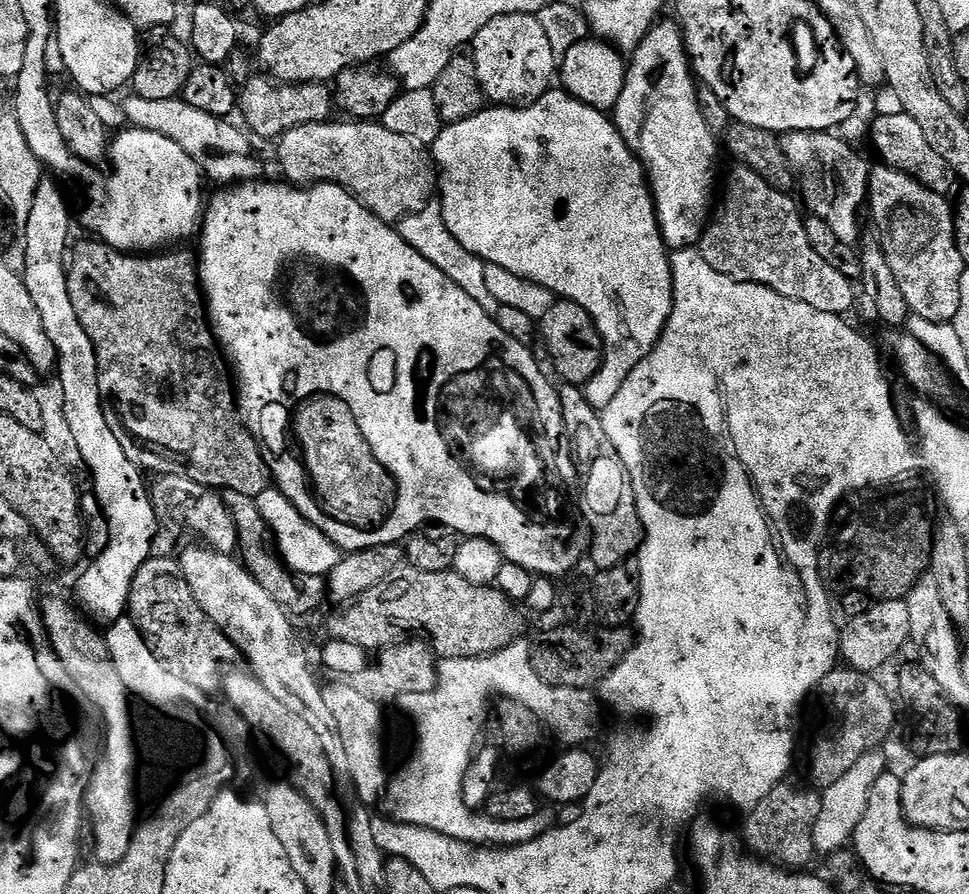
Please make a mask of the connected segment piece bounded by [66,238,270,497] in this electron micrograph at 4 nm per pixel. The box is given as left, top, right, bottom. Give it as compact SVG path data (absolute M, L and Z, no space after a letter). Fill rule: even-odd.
M95 238L87 239L80 240L77 244L75 241L70 248L70 263L66 268L70 286L70 302L74 302L78 320L82 322L82 327L86 330L86 334L89 335L90 342L97 352L98 370L100 371L98 386L100 387L100 396L105 401L106 422L110 422L110 430L114 430L114 438L124 440L125 437L133 436L144 447L146 455L153 456L158 463L164 464L163 471L165 473L182 475L193 479L196 483L202 483L208 488L223 490L225 493L237 492L247 496L260 496L270 487L270 473L264 456L260 452L259 442L256 441L256 437L252 435L240 416L240 405L234 391L233 373L230 371L225 357L217 351L218 341L209 320L197 257L193 253L191 256L188 252L176 252L180 250L168 250L163 254L125 254Z

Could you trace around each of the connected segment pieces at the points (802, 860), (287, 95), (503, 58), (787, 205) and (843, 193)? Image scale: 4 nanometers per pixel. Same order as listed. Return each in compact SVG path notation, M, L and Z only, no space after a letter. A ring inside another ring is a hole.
M787 786L775 788L769 796L762 798L762 802L758 802L756 808L747 813L748 821L744 824L744 840L753 848L749 849L765 861L783 866L788 870L807 869L807 864L818 856L814 842L814 828L818 826L818 814L822 814L822 796L819 791L811 792L808 788L787 788Z
M254 74L238 92L238 112L244 115L247 131L253 137L275 141L294 126L327 124L333 119L334 92L327 83L282 84L267 74Z
M506 14L502 18L494 18L494 22L486 22L486 26L482 26L482 30L478 30L478 34L472 39L470 55L476 61L478 82L484 91L485 101L496 106L527 106L539 100L553 87L554 77L558 72L558 56L551 48L538 16Z
M738 163L731 167L724 184L724 197L721 200L719 197L718 207L698 245L702 258L718 274L726 274L738 282L766 286L782 298L806 302L806 306L814 306L822 314L848 314L856 304L857 289L853 281L838 274L810 246L805 217L800 216L801 205L797 201L796 205L787 191L770 186L754 170Z
M790 132L781 139L780 145L786 156L786 162L792 167L793 177L800 184L800 192L804 195L802 204L811 215L822 218L822 222L830 225L830 230L838 234L838 242L849 246L861 243L860 211L865 211L868 198L868 173L870 164L867 164L850 145L839 140L832 132Z

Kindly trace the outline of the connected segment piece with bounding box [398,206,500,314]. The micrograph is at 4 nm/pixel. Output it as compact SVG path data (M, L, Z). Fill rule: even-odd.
M439 207L423 208L421 212L415 212L414 215L399 221L398 231L407 244L414 246L414 250L418 250L422 258L426 258L426 262L434 262L434 266L438 266L438 270L442 270L442 274L446 274L450 282L466 290L466 294L470 294L470 298L474 298L474 302L478 302L482 310L494 314L500 309L498 298L493 298L486 286L486 264L474 254L470 254L470 250L466 250L466 246L462 246L462 242L452 236L444 221L444 213Z

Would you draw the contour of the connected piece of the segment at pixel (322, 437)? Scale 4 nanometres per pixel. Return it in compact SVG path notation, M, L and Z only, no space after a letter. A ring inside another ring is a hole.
M320 394L306 401L302 410L296 412L294 440L324 504L330 506L334 518L349 524L350 531L360 532L360 536L372 536L375 532L381 532L385 526L390 526L393 518L398 518L396 477L388 473L388 468L382 466L378 458L374 458L370 442L366 442L364 437L364 429L358 426L356 412L350 410L350 406L342 402L339 396Z

